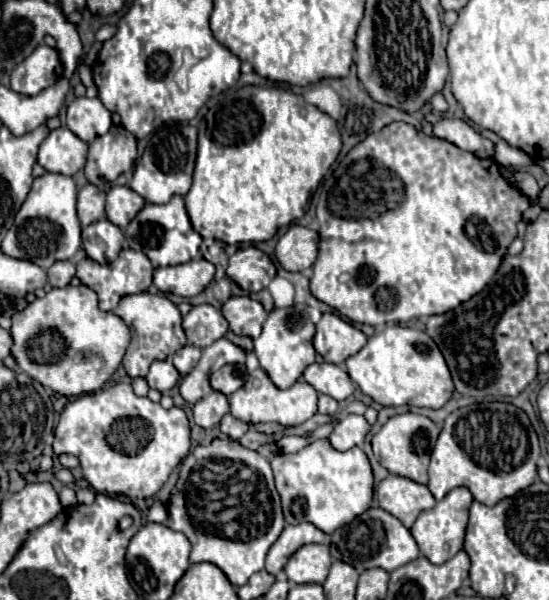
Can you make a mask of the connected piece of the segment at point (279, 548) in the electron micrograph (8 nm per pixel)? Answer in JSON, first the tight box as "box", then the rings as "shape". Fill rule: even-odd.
{"box":[266,522,326,574],"shape":[[[302,522],[302,524],[288,524],[280,538],[272,544],[272,548],[268,550],[266,556],[266,570],[270,570],[270,574],[278,574],[284,564],[288,562],[288,558],[302,546],[306,544],[326,544],[326,534],[322,530],[318,530],[316,526],[310,526],[310,522]]]}

